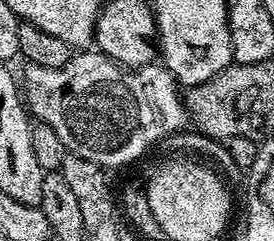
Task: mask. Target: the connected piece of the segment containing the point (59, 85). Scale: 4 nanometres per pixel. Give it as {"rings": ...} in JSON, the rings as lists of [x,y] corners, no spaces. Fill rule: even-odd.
{"rings":[[[84,49],[73,54],[72,60],[61,67],[28,65],[25,68],[22,91],[31,114],[39,122],[50,125],[54,133],[62,137],[65,152],[97,163],[102,169],[134,162],[139,155],[147,153],[148,147],[155,148],[160,139],[185,126],[186,103],[181,88],[163,65],[129,69],[121,67],[107,55],[101,55],[99,50]]]}

